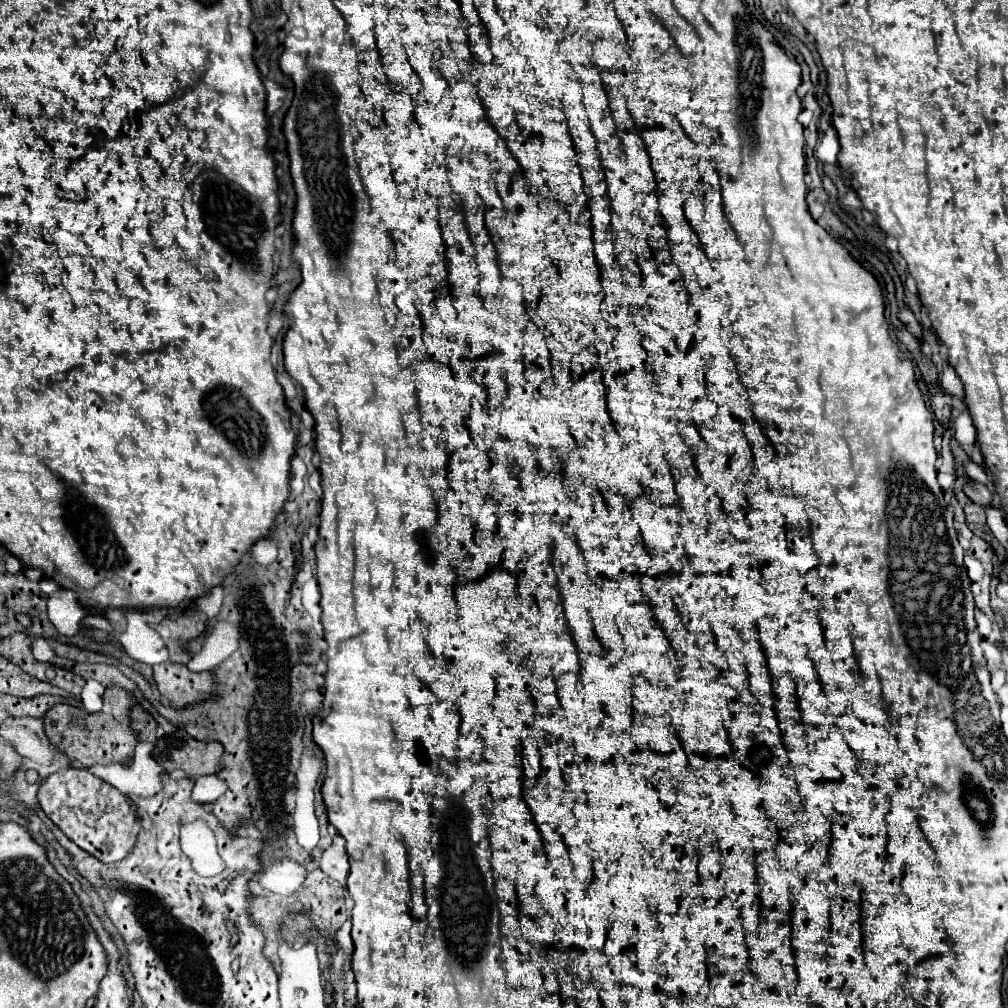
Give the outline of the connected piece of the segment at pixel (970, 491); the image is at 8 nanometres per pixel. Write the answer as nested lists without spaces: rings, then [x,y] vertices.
[[[966,482],[964,484],[964,492],[966,496],[974,502],[974,504],[980,504],[980,506],[990,506],[992,504],[992,494],[990,494],[990,488],[980,484],[980,482]]]

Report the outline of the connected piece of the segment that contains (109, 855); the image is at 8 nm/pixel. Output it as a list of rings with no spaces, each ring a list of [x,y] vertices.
[[[66,768],[50,774],[42,780],[38,798],[42,802],[42,810],[50,814],[50,820],[58,824],[58,828],[64,830],[74,844],[82,844],[82,848],[92,856],[98,856],[98,860],[118,862],[132,850],[138,832],[134,806],[128,796],[88,770]]]

